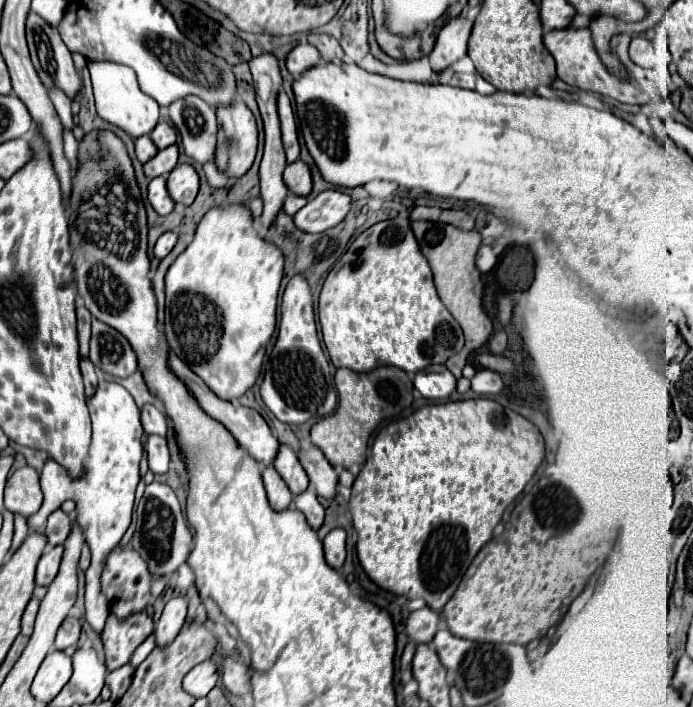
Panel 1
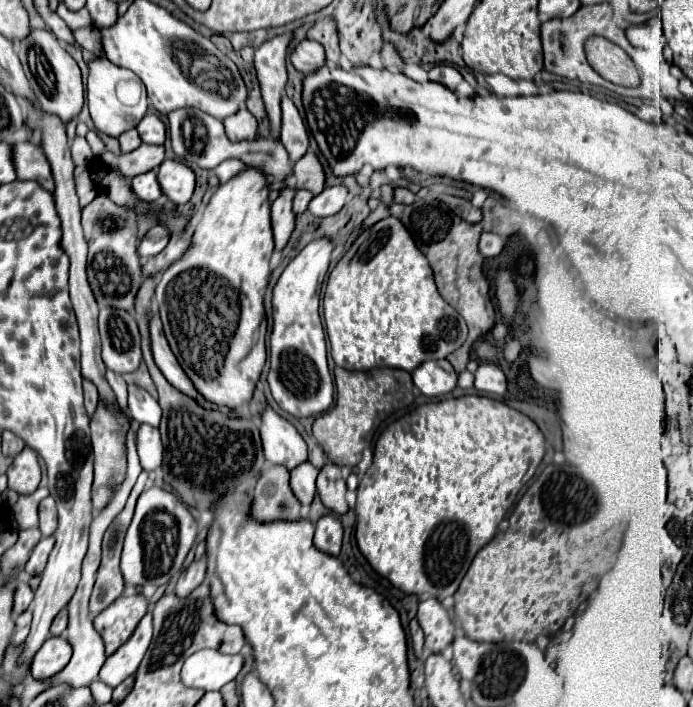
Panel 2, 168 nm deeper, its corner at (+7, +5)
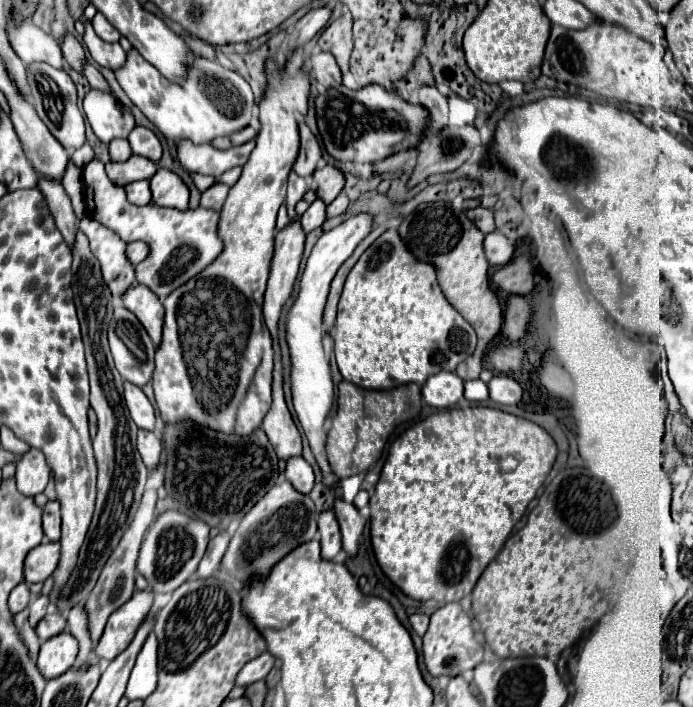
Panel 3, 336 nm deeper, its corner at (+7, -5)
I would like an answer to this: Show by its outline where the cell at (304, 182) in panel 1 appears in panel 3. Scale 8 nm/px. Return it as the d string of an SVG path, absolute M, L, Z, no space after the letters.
M326 164L326 166L322 166L322 168L318 168L314 172L310 188L318 194L320 200L324 200L326 204L330 204L342 192L344 184L346 184L344 174L336 166Z

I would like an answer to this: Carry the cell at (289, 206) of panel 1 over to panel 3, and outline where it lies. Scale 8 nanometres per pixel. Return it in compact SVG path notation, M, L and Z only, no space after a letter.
M318 198L316 202L310 204L310 208L302 214L302 228L304 232L312 232L316 228L320 228L326 222L326 204Z

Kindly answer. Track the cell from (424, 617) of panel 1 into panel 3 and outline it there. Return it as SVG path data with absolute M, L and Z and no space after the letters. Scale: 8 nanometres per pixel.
M460 602L446 604L438 608L432 618L430 626L424 634L424 662L426 668L432 676L460 676L468 670L474 670L476 664L484 660L484 644L476 640L474 648L474 626L472 626L472 616L462 610Z

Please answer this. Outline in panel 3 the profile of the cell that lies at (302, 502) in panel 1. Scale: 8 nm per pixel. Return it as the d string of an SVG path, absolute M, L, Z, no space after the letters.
M294 456L286 462L286 470L284 470L286 480L302 494L310 494L312 486L314 486L314 470L312 466L302 458L302 456Z

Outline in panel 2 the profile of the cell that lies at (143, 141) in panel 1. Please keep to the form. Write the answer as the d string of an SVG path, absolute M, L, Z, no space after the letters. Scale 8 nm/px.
M128 130L122 136L118 136L118 140L120 140L122 152L132 152L132 150L136 150L142 144L142 140L138 136L138 130Z

